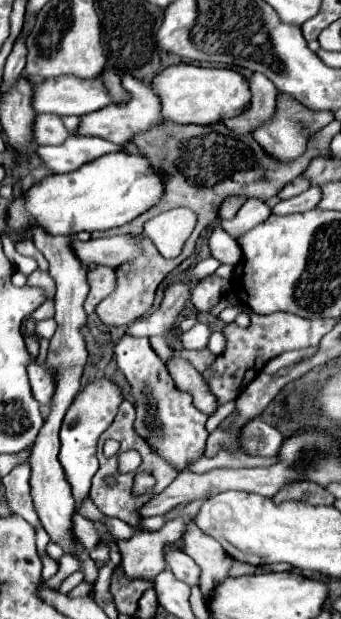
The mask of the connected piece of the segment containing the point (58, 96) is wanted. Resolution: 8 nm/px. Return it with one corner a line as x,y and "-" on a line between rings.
58,76
34,86
34,108
38,114
54,112
60,116
84,116
114,104
102,80
78,76

